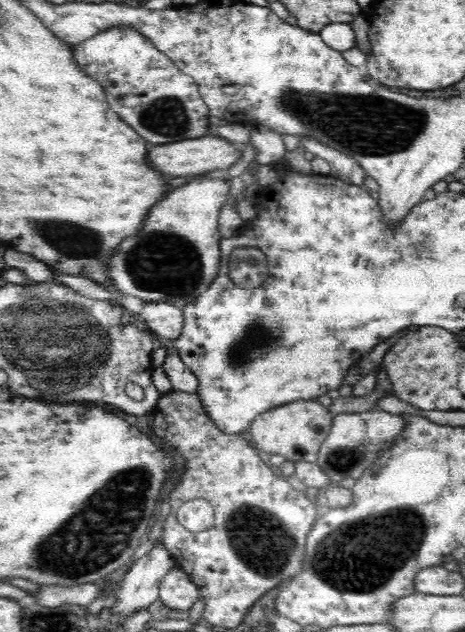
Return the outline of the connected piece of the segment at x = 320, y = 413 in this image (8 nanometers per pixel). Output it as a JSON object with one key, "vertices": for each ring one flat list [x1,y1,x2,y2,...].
{"vertices":[[298,400,274,407,256,416,247,430,249,443,266,453,283,455,294,463,316,462,322,443,330,433,334,415,326,407,314,400]]}

